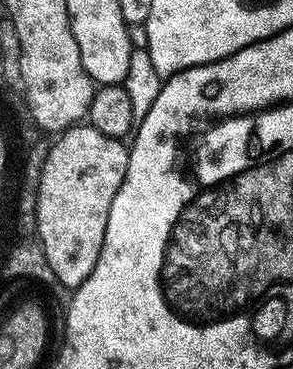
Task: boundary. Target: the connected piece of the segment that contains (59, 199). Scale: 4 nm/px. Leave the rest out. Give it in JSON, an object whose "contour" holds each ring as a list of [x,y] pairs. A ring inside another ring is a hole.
{"contour":[[[90,125],[70,126],[57,139],[59,140],[48,149],[47,155],[45,151],[41,159],[40,187],[36,195],[36,229],[45,261],[55,275],[55,283],[74,289],[81,286],[85,277],[89,277],[97,265],[97,257],[105,241],[109,209],[113,205],[113,197],[117,197],[117,189],[121,189],[125,181],[129,147],[122,138],[106,136]]]}

